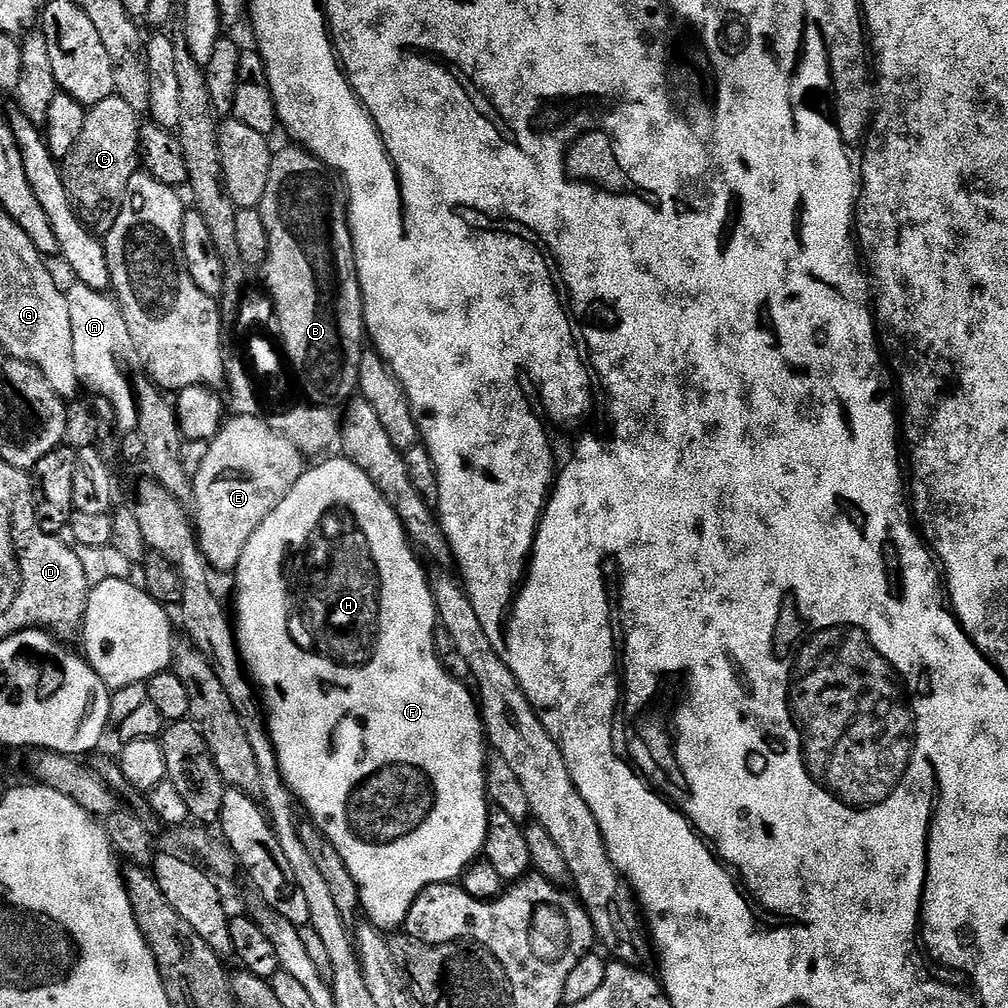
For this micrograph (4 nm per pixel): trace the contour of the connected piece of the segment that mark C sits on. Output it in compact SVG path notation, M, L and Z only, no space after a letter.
M113 94L87 109L82 134L78 134L74 150L70 150L68 157L62 161L60 173L66 194L73 208L80 213L81 220L97 237L107 236L114 226L126 186L141 163L140 125L138 114L130 102Z

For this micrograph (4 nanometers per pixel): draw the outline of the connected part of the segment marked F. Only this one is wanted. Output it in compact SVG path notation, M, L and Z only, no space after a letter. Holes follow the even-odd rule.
M347 458L340 460L328 460L316 462L298 478L298 482L282 498L280 505L272 511L250 534L250 542L242 550L242 558L238 562L234 579L236 579L236 616L234 612L234 627L236 643L242 649L243 663L254 681L255 687L262 693L262 704L266 712L266 723L269 738L272 739L274 750L277 754L278 766L281 774L288 784L293 797L298 801L299 807L309 812L311 823L334 842L338 854L342 854L342 862L346 862L346 870L354 877L354 882L360 888L360 907L363 915L371 923L381 930L388 928L399 929L408 916L408 911L416 895L426 886L431 884L447 884L456 882L467 871L470 864L484 851L486 842L486 826L488 825L488 810L490 801L486 790L486 774L484 766L486 755L486 737L484 735L484 722L480 718L480 705L473 689L467 683L455 680L446 669L440 665L440 656L436 653L436 628L438 632L438 617L436 615L436 603L432 597L432 585L429 573L424 573L420 565L421 557L414 551L408 536L404 532L402 522L394 514L390 502L382 498L378 486L370 482L370 478L354 462ZM343 510L350 514L360 516L356 524L359 535L363 540L372 540L372 552L376 552L376 560L380 560L380 637L378 638L378 654L376 661L364 672L343 672L340 668L331 668L324 665L324 660L312 660L312 656L304 656L300 648L292 648L292 640L288 640L288 632L284 632L284 584L280 584L280 560L293 555L292 544L304 544L308 539L317 535L320 523L324 517Z

